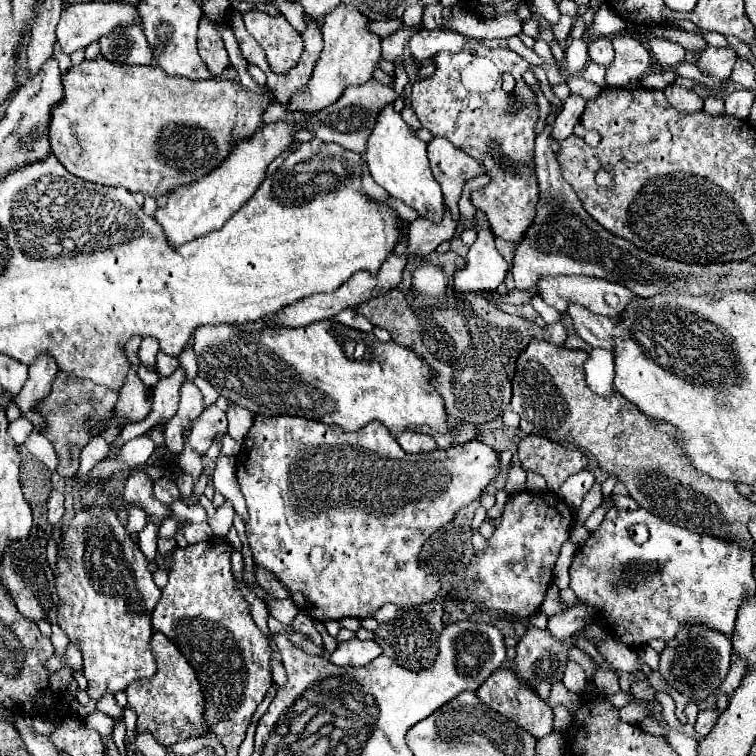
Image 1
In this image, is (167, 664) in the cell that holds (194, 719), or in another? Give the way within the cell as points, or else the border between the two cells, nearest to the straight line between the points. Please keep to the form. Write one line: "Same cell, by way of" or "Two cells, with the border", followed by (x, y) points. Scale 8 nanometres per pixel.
Same cell, by way of (185, 701)

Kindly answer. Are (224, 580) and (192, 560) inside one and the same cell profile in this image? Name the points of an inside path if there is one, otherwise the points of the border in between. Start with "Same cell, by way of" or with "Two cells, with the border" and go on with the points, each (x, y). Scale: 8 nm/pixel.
Same cell, by way of (218, 582)

